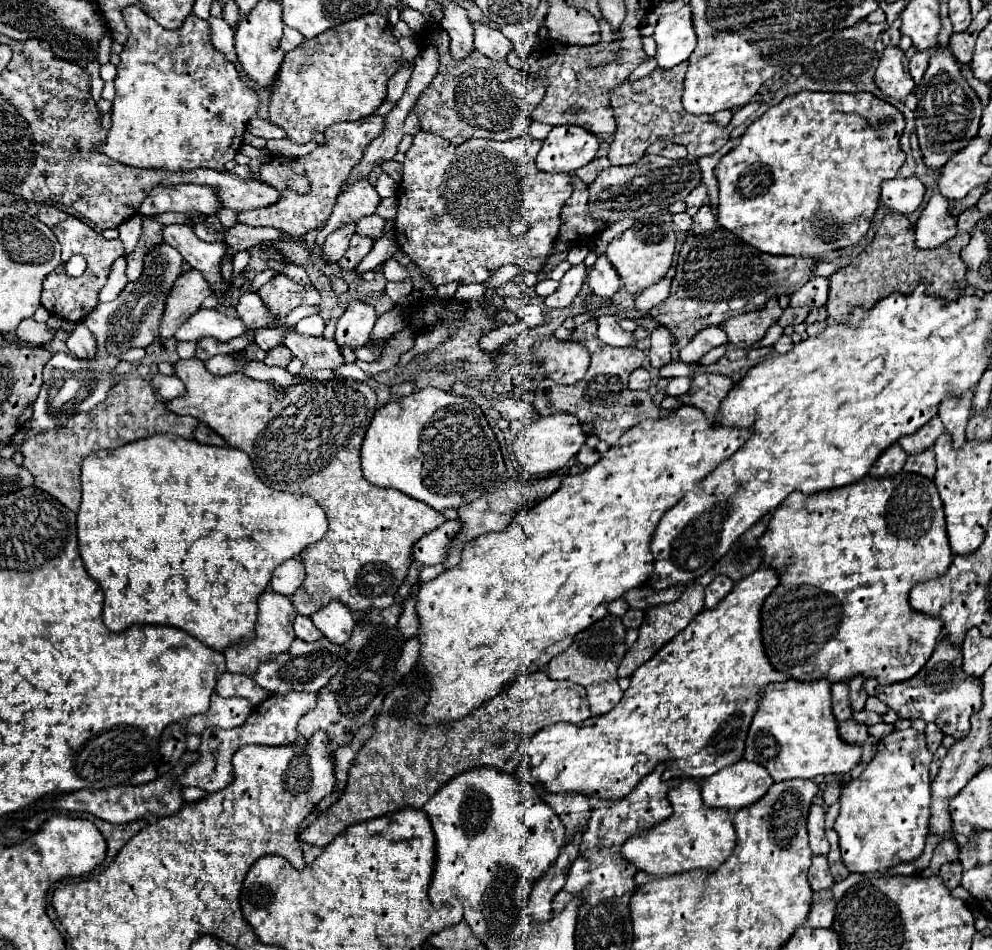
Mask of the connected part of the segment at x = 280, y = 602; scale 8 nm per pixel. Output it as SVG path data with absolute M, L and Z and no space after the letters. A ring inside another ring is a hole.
M272 589L264 591L258 599L258 623L256 623L256 639L244 645L234 645L230 649L224 651L226 657L226 667L232 673L240 673L240 675L254 675L260 663L268 663L272 659L276 659L280 653L288 651L290 643L296 639L294 629L292 629L292 619L296 617L296 609L290 603L290 597L274 593Z

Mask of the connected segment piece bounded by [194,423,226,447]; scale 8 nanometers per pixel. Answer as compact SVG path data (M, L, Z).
M200 423L200 425L196 427L196 431L194 431L194 439L196 439L198 443L214 445L214 447L224 447L224 445L226 445L226 441L224 441L220 435L216 435L212 429L208 429L204 423Z

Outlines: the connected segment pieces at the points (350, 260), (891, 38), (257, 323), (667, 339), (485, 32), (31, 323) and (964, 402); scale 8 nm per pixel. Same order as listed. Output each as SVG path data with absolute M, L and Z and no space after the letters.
M352 235L350 239L350 247L346 251L346 255L338 261L340 271L344 273L352 273L356 269L356 265L370 253L374 241L370 237L362 237L362 235Z
M894 25L892 29L888 29L886 33L882 33L882 43L888 47L888 45L894 45L894 47L898 47L900 45L900 37L902 37L902 33L900 33L900 27L898 25Z
M244 293L236 305L236 311L248 327L276 327L276 317L272 317L256 293Z
M656 327L652 333L650 333L650 341L652 341L652 347L650 347L650 353L648 353L648 359L650 359L650 365L660 369L664 365L670 363L670 349L672 349L672 335L670 331L666 331L664 327Z
M484 23L474 27L474 46L482 55L494 61L506 59L506 55L512 51L512 41Z
M32 317L30 319L24 319L18 329L16 329L16 335L20 341L26 341L30 345L46 345L48 341L52 341L54 333L48 331L46 323L36 323Z
M966 391L962 397L946 397L938 407L938 417L942 419L946 433L952 435L952 447L960 449L964 445L966 423L972 409L972 391Z

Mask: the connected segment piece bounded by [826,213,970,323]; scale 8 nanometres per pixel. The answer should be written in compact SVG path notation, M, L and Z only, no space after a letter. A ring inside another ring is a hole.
M888 213L882 225L878 227L872 245L868 245L864 253L860 253L848 267L836 271L830 277L830 297L826 305L828 315L834 321L848 323L848 317L856 305L872 309L876 301L892 293L910 295L916 289L918 281L920 283L924 281L928 295L938 295L942 299L964 297L960 293L968 287L968 283L966 283L966 265L960 259L960 251L962 247L968 245L968 241L970 241L968 233L958 233L942 247L920 251L914 245L914 227L910 225L910 221L900 213Z

